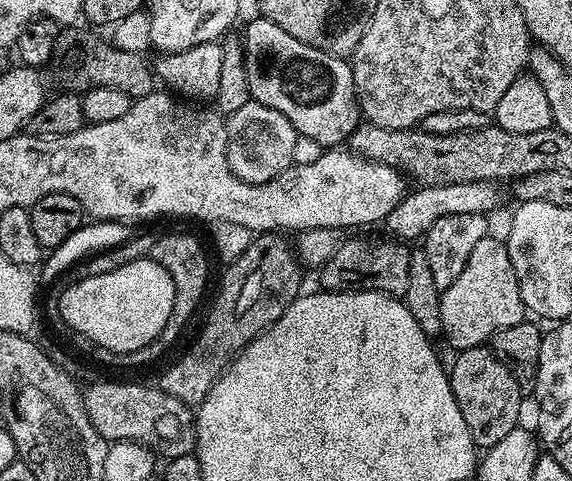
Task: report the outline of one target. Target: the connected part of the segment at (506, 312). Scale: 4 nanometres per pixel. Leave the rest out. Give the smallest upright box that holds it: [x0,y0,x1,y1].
[439,236,527,352]

